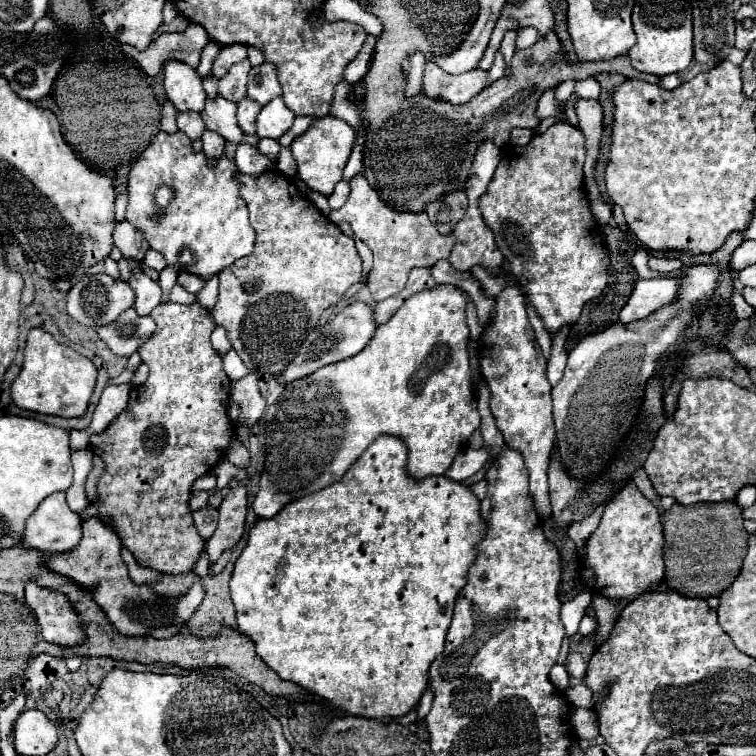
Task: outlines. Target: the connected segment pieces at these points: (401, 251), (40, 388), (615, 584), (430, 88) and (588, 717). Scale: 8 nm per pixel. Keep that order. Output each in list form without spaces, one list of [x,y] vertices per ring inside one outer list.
[[[363,175],[351,179],[351,195],[347,203],[341,209],[331,211],[329,219],[335,225],[347,221],[353,233],[373,251],[375,265],[371,269],[367,287],[375,301],[383,301],[399,293],[405,287],[407,275],[413,267],[433,267],[439,259],[447,259],[455,245],[455,235],[453,233],[441,235],[437,227],[429,221],[425,211],[405,213],[387,207],[385,201],[381,201],[377,191],[367,183]]]
[[[31,329],[27,335],[25,363],[11,385],[11,397],[17,407],[61,417],[81,417],[87,411],[97,381],[97,367],[91,359],[57,343],[47,331]]]
[[[627,483],[625,489],[605,507],[599,529],[587,541],[581,565],[593,569],[595,591],[611,599],[643,593],[651,585],[663,581],[663,529],[659,511],[635,483]]]
[[[429,61],[423,73],[423,93],[429,99],[439,99],[459,105],[467,103],[471,97],[481,93],[481,89],[485,87],[485,79],[487,73],[481,69],[471,69],[469,73],[461,75],[449,75]]]
[[[575,709],[571,715],[571,727],[579,739],[595,739],[599,735],[597,713],[593,709]]]

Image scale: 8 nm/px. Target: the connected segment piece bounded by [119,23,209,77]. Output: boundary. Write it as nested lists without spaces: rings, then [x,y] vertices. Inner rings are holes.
[[[191,23],[187,31],[183,33],[163,33],[159,35],[157,41],[153,41],[145,51],[137,51],[127,45],[119,45],[121,53],[135,61],[135,65],[145,73],[145,75],[157,75],[163,67],[165,61],[183,61],[191,65],[193,69],[199,65],[199,57],[203,47],[207,45],[207,35],[201,25]]]

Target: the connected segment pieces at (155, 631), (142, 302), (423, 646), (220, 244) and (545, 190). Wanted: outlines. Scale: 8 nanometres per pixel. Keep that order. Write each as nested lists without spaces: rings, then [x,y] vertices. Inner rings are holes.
[[[91,517],[83,521],[83,537],[77,549],[69,553],[53,553],[47,555],[43,565],[49,571],[55,571],[63,577],[69,577],[75,585],[91,591],[93,601],[105,611],[107,619],[117,627],[119,633],[137,637],[151,635],[155,639],[167,639],[181,631],[181,627],[191,619],[205,597],[205,589],[201,583],[193,583],[191,589],[181,597],[161,597],[151,591],[149,585],[137,585],[127,571],[127,565],[121,557],[121,541],[115,531],[99,521],[99,517]]]
[[[129,261],[135,269],[133,269],[133,277],[129,279],[131,289],[135,291],[135,311],[139,315],[151,315],[151,311],[161,303],[161,287],[157,281],[149,279],[143,271],[139,271],[139,263]]]
[[[391,435],[377,437],[369,445],[369,449],[365,449],[365,453],[349,467],[349,471],[343,475],[341,481],[287,505],[273,519],[259,519],[257,525],[249,531],[247,547],[235,561],[235,571],[231,577],[231,599],[237,609],[239,629],[255,643],[257,655],[281,679],[293,681],[295,685],[311,691],[313,695],[327,701],[335,711],[365,719],[377,719],[383,723],[407,715],[421,701],[421,695],[427,689],[429,681],[429,667],[435,661],[435,657],[441,655],[445,649],[445,635],[451,623],[455,599],[459,591],[465,587],[467,569],[475,559],[475,545],[477,541],[481,541],[481,535],[487,529],[479,513],[481,503],[467,485],[455,483],[445,475],[415,481],[409,477],[405,465],[407,465],[405,443]]]
[[[157,133],[129,169],[127,221],[145,233],[151,249],[163,253],[167,265],[207,281],[253,251],[255,231],[249,223],[247,205],[239,197],[241,185],[233,177],[235,171],[235,161],[227,157],[221,157],[211,169],[205,155],[191,149],[191,139],[185,133]],[[163,183],[175,189],[175,199],[163,217],[153,219],[153,193]],[[183,253],[189,253],[191,259],[183,261]]]
[[[555,123],[545,133],[537,133],[527,145],[507,145],[485,195],[479,199],[485,225],[493,231],[495,243],[509,263],[509,271],[521,281],[527,303],[535,307],[545,329],[555,335],[563,327],[577,323],[587,301],[599,297],[609,285],[609,259],[601,249],[601,233],[597,221],[589,213],[589,199],[583,189],[583,149],[585,137],[569,123]]]

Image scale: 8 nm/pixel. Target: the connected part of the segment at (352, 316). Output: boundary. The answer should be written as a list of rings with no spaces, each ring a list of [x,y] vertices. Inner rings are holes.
[[[353,303],[353,305],[345,307],[341,313],[337,313],[333,321],[329,321],[327,325],[317,327],[313,333],[309,333],[305,343],[299,347],[299,353],[295,355],[295,359],[283,369],[283,373],[277,375],[277,381],[291,383],[295,379],[303,379],[303,377],[315,373],[317,369],[321,369],[329,363],[349,359],[369,343],[373,333],[375,333],[375,321],[373,321],[371,307],[367,303]]]

